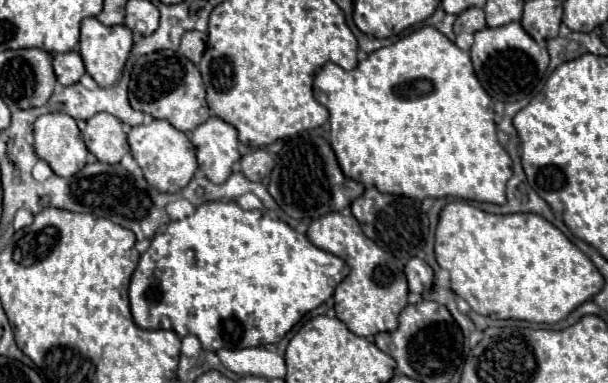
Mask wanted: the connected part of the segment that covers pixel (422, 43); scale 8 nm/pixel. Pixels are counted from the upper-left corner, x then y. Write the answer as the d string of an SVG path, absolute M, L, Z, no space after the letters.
M424 26L420 30L414 30L412 34L400 38L398 42L394 42L392 46L386 46L386 48L380 48L380 50L372 52L364 62L360 62L350 72L336 66L336 64L332 64L332 62L328 62L326 66L322 66L322 70L314 78L314 96L330 112L330 126L332 126L330 144L336 152L336 158L338 158L338 164L340 164L342 172L348 178L352 178L356 182L362 182L364 186L376 186L380 192L398 194L398 196L406 196L406 198L412 198L412 200L456 196L456 198L474 200L474 202L506 204L506 182L512 176L512 160L510 160L508 152L500 146L500 142L496 138L494 102L486 94L486 90L480 86L480 82L474 74L472 62L470 62L470 54L460 50L454 42L450 42L440 30L436 30L432 26Z

